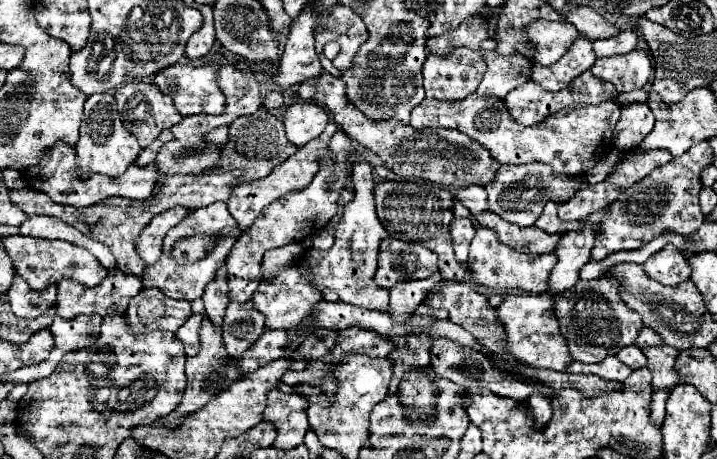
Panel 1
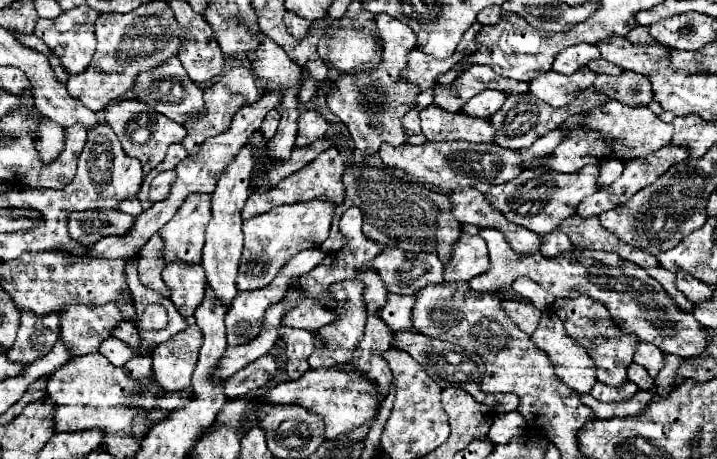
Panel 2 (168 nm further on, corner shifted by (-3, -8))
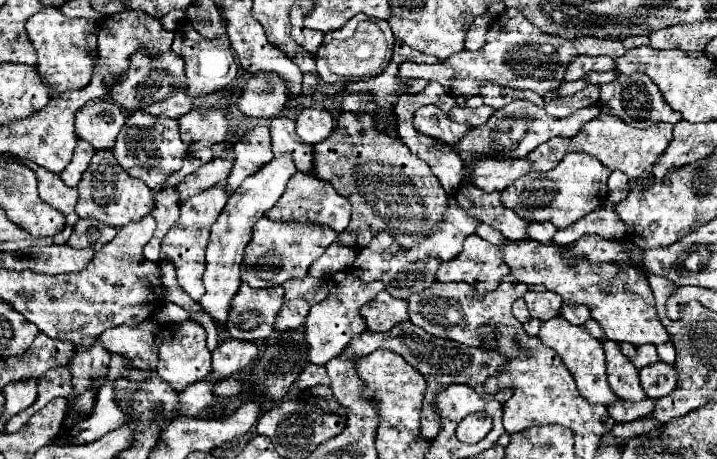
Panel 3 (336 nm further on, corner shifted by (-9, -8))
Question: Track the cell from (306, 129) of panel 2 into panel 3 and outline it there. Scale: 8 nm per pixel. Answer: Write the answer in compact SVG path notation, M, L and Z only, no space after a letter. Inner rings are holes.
M307 106L301 110L301 114L295 118L297 134L305 144L317 144L325 140L333 130L333 116L329 110Z

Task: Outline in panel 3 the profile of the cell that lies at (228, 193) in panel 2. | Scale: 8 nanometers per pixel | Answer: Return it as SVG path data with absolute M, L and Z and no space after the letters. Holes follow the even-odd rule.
M257 126L253 130L247 130L233 146L233 152L237 154L233 168L227 176L227 198L233 196L233 192L243 184L243 180L255 170L259 170L265 162L273 158L271 152L271 140L269 140L269 128Z

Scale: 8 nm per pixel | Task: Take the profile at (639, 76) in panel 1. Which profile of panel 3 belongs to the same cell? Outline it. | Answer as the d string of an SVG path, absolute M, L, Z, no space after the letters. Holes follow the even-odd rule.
M641 72L635 74L619 74L617 80L601 86L601 98L599 98L599 108L601 112L607 114L615 114L621 120L625 120L627 124L633 124L637 128L647 128L655 122L669 122L675 125L675 122L681 121L681 112L675 112L673 108L669 108L669 104L665 104L659 88Z

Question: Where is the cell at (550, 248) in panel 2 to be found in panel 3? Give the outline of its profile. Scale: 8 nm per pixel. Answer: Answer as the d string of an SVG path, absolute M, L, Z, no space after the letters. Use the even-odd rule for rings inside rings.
M535 222L535 224L529 224L529 230L527 230L527 236L531 240L537 240L541 244L553 244L553 236L555 236L557 228L549 222Z

